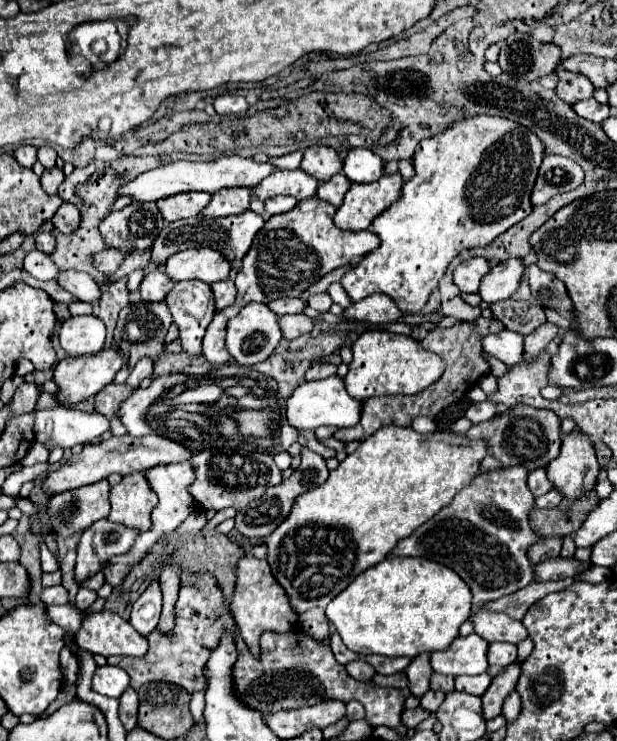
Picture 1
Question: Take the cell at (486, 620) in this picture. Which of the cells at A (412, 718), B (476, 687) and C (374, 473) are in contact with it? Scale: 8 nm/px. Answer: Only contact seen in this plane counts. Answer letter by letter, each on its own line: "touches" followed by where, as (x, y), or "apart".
A: apart
B: apart
C: apart

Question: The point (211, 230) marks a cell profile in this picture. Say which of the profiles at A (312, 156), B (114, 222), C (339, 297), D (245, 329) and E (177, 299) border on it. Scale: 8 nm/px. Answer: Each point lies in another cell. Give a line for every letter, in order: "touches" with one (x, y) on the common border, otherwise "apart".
A: apart
B: touches (158, 235)
C: apart
D: apart
E: apart

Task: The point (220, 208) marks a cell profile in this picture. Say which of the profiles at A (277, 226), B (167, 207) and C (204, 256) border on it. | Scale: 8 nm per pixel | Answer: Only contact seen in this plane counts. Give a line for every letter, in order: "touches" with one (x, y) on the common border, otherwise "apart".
A: apart
B: touches (206, 205)
C: apart

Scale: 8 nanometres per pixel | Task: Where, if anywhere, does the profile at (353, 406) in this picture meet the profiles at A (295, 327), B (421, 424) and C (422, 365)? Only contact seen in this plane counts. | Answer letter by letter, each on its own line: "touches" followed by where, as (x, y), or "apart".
A: apart
B: apart
C: touches (350, 393)

